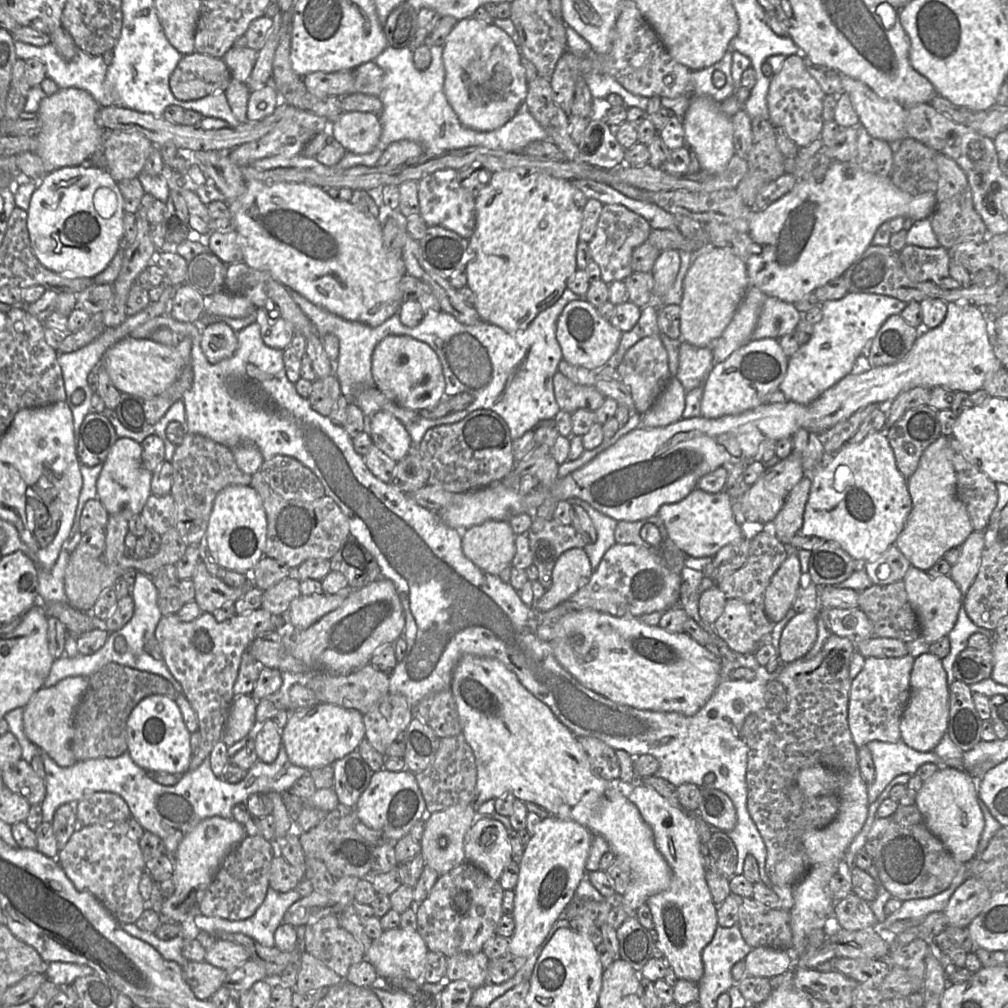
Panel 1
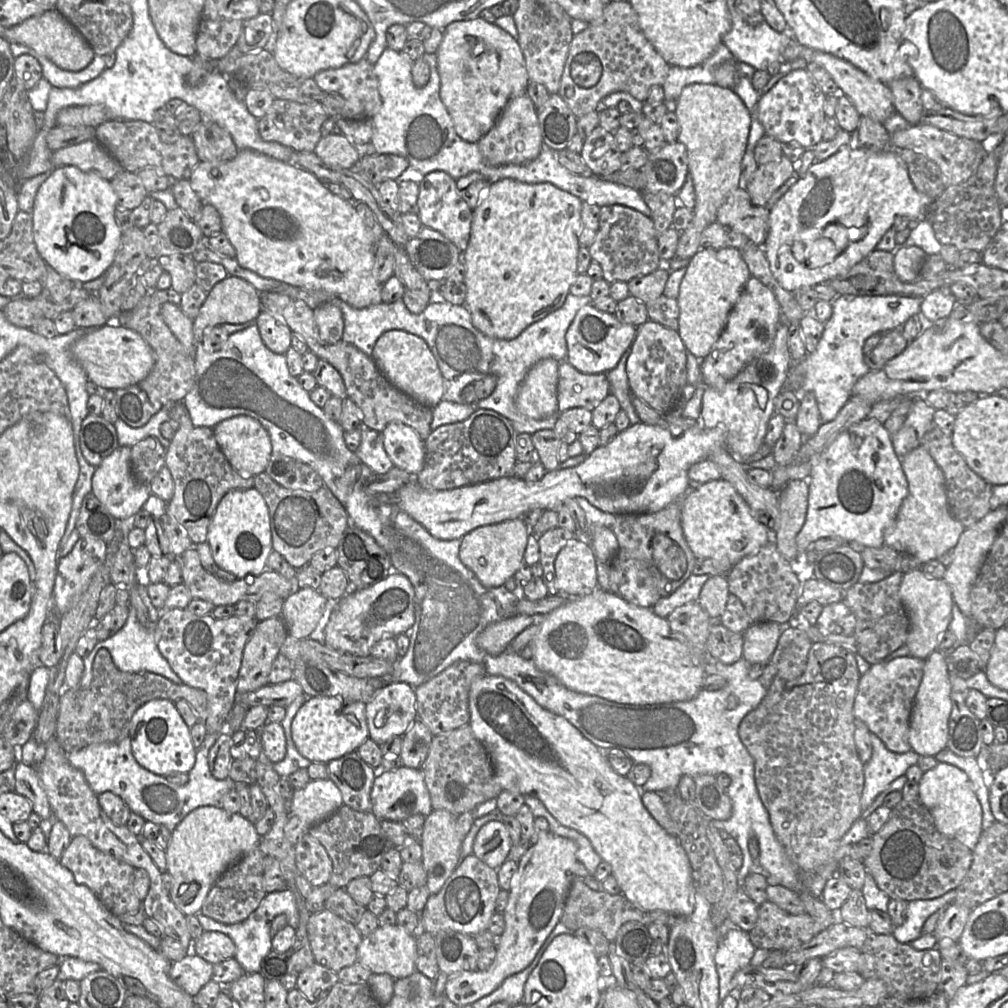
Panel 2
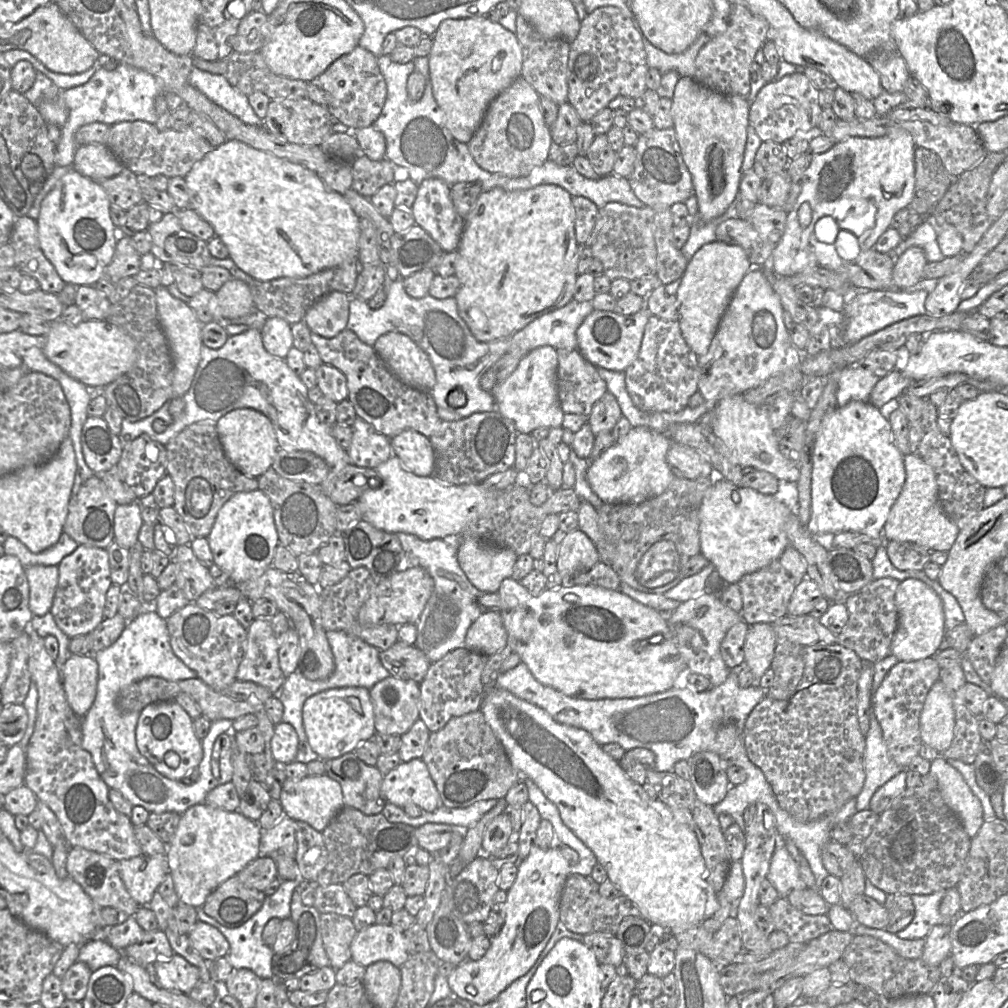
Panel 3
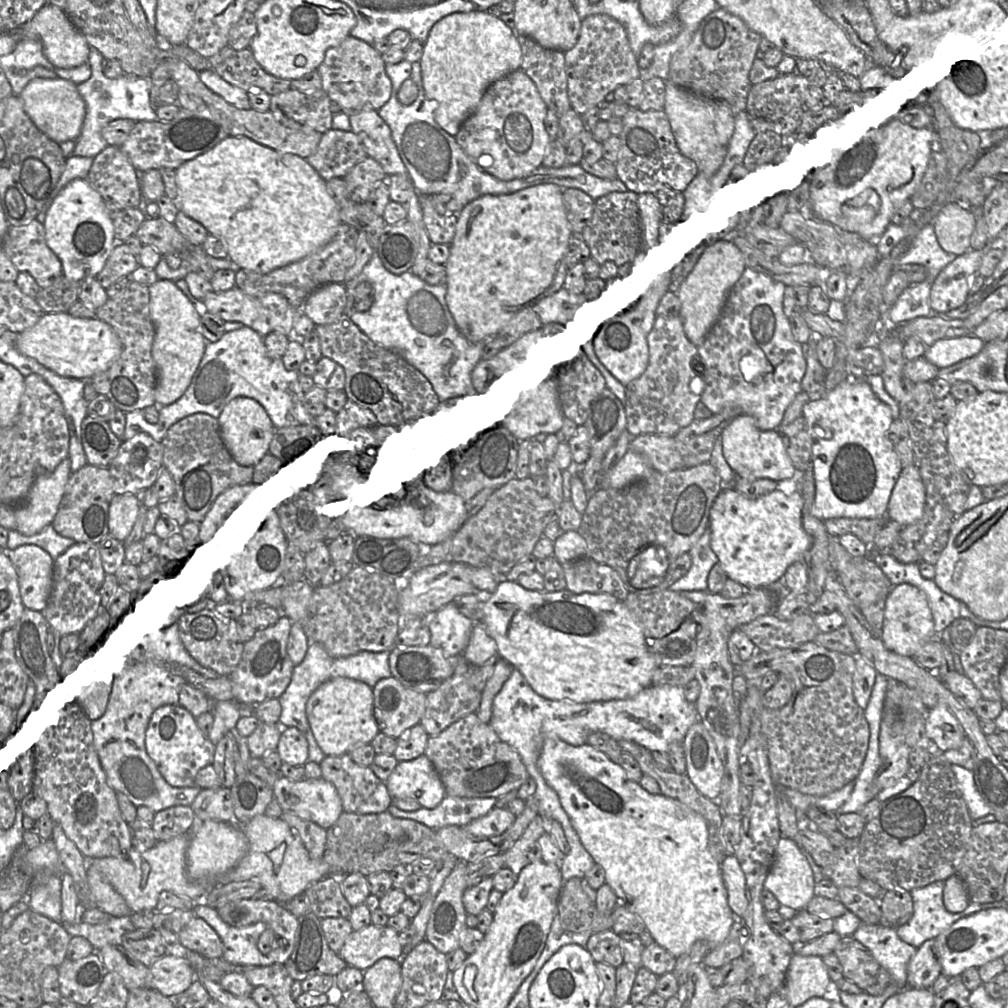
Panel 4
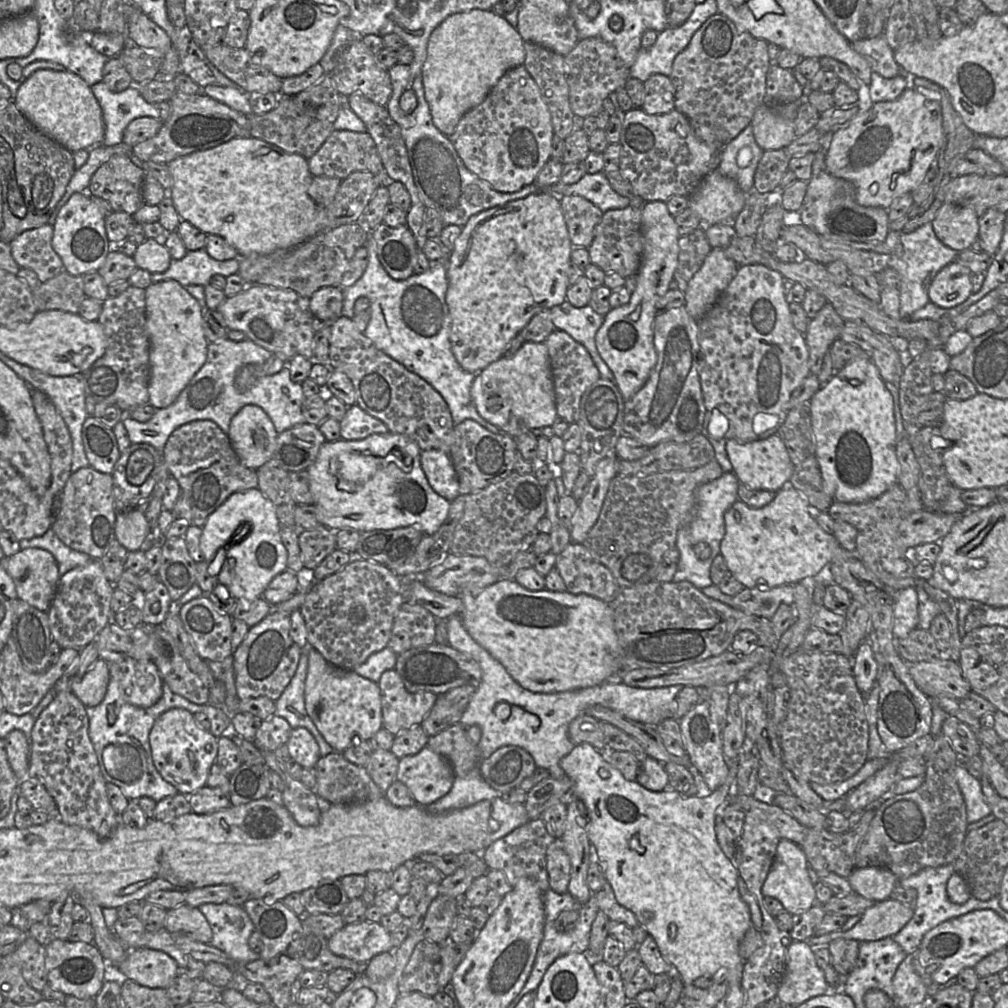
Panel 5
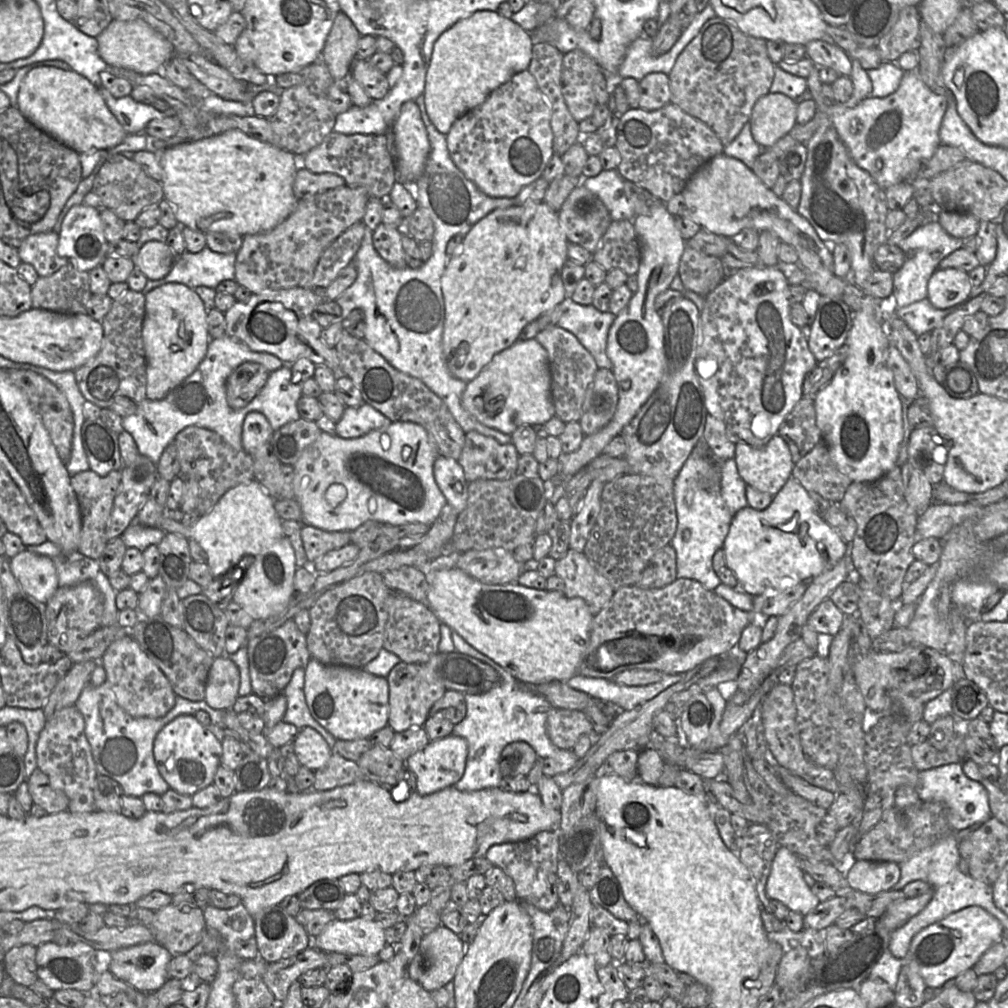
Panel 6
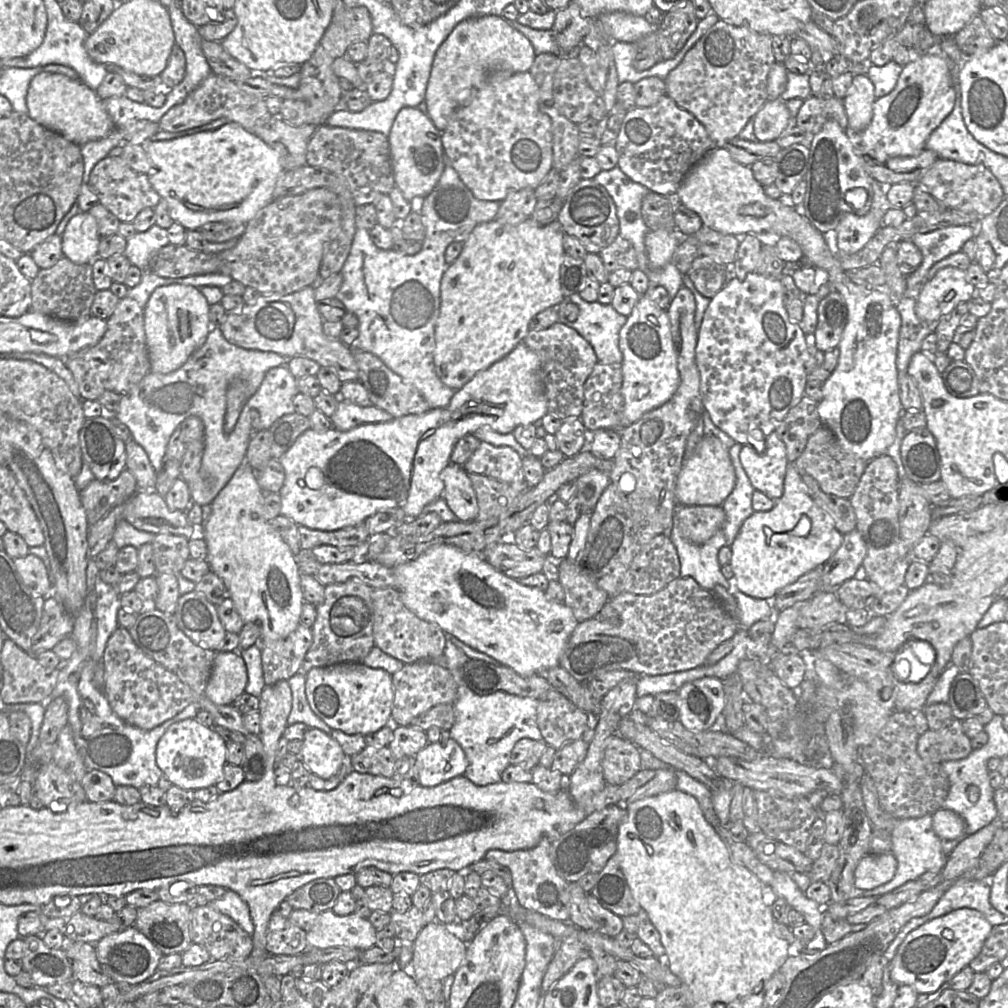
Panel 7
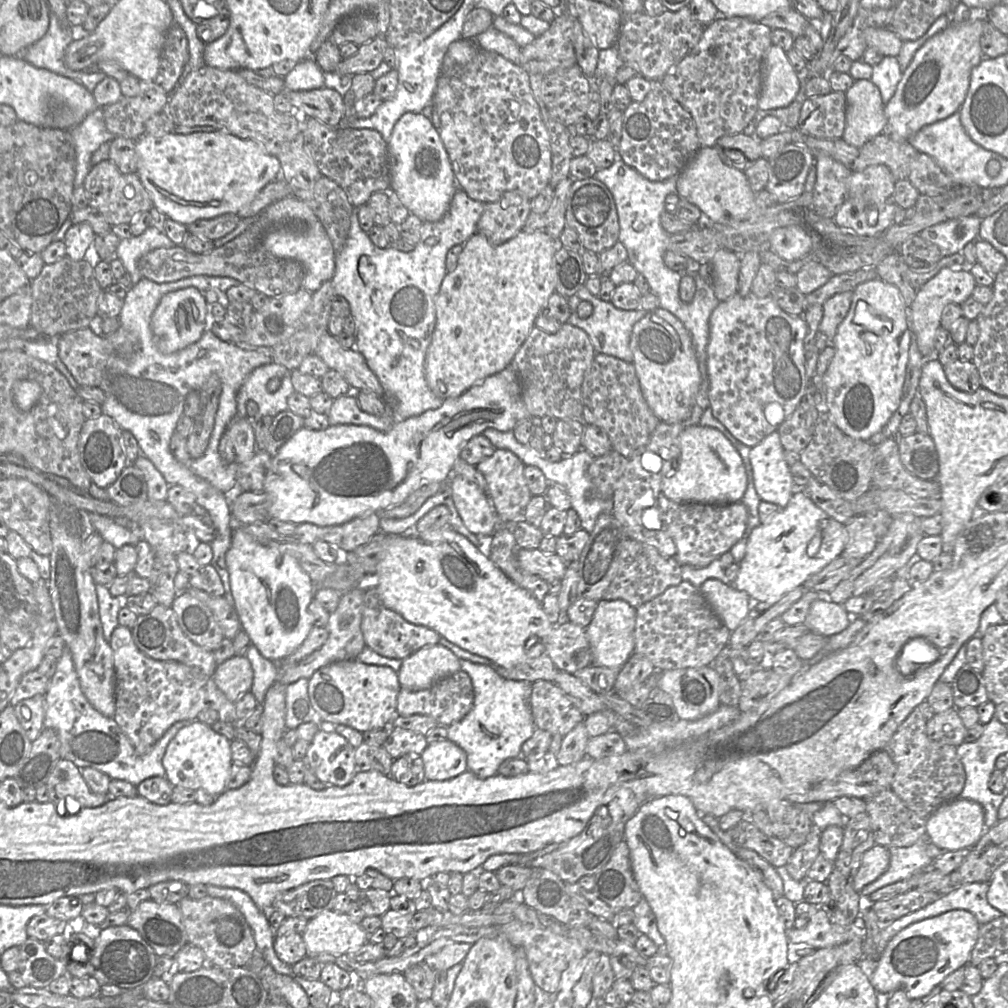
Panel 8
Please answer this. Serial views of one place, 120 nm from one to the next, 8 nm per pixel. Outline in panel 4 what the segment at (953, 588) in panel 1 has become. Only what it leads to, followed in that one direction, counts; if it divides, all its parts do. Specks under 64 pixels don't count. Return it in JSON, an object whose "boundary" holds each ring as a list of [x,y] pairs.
{"boundary":[[[908,583],[891,588],[884,609],[882,640],[886,648],[899,655],[913,657],[924,644],[939,636],[934,629],[932,611],[926,594]]]}

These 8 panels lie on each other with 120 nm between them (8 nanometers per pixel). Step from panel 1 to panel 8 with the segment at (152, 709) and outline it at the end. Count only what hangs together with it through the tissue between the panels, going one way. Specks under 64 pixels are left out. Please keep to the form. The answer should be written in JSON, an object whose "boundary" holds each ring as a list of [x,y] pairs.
{"boundary":[[[192,721],[181,728],[167,746],[162,759],[166,778],[173,786],[198,790],[203,789],[217,797],[226,790],[226,782],[233,763],[231,741],[215,732],[211,725]]]}

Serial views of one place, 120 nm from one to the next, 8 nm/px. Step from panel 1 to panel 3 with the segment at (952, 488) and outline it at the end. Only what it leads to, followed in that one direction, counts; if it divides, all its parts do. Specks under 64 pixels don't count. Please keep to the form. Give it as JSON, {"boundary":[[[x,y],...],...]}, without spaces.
{"boundary":[[[913,453],[904,455],[903,460],[906,479],[890,509],[884,526],[884,538],[886,541],[913,542],[929,551],[948,552],[960,529],[948,519],[940,506],[935,472],[930,465]]]}

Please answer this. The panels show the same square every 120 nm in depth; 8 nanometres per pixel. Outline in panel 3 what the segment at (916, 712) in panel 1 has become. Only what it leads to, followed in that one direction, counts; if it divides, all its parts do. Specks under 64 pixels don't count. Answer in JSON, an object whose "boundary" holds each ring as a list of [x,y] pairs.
{"boundary":[[[941,680],[929,690],[920,715],[920,735],[924,744],[940,754],[947,750],[954,738],[955,711]]]}

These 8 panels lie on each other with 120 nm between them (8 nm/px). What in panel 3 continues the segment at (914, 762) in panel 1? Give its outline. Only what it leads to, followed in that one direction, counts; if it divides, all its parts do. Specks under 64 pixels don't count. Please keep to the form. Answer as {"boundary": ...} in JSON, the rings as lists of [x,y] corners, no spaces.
{"boundary":[[[870,707],[870,727],[865,742],[865,782],[856,797],[856,812],[869,809],[875,792],[903,771],[888,754],[880,724]]]}

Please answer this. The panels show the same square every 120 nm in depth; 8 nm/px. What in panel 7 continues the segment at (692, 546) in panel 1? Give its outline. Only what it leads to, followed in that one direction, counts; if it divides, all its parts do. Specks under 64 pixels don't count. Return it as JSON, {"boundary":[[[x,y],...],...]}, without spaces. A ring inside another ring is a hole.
{"boundary":[[[788,462],[781,498],[770,511],[754,511],[743,522],[730,547],[730,565],[734,573],[735,587],[754,598],[773,598],[778,591],[802,575],[822,567],[839,549],[843,536],[835,528],[828,514],[816,505],[806,490],[795,462]],[[803,516],[811,520],[811,530],[805,537],[793,532]]]}

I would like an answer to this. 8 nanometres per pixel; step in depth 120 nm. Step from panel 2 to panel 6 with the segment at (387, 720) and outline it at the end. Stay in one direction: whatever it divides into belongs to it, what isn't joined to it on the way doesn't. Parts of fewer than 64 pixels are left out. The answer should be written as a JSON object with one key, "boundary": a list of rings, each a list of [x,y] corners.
{"boundary":[[[400,662],[386,677],[389,685],[388,726],[395,733],[422,727],[431,707],[447,689],[422,664]]]}

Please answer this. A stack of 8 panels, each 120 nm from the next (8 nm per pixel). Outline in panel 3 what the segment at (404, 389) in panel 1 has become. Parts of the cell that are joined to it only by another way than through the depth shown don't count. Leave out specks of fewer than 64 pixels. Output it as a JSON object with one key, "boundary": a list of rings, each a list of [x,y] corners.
{"boundary":[[[387,332],[377,338],[373,348],[404,384],[424,392],[434,387],[436,375],[428,355],[407,335]]]}

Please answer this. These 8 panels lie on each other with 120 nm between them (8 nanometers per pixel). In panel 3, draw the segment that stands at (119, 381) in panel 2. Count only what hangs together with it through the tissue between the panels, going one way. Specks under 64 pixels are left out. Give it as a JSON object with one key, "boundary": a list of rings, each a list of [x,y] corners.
{"boundary":[[[59,319],[51,323],[46,334],[44,355],[65,373],[86,386],[105,387],[126,373],[137,358],[137,345],[133,337],[125,330],[104,320],[83,320],[77,325],[70,325]]]}

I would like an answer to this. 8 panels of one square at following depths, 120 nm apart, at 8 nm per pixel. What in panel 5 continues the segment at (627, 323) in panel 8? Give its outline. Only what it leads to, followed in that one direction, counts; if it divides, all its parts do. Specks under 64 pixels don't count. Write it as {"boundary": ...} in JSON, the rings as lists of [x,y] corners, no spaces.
{"boundary":[[[568,300],[552,307],[549,312],[555,329],[568,333],[582,344],[593,359],[601,378],[616,384],[611,369],[600,356],[595,343],[595,335],[604,322],[604,316],[595,312],[588,304],[582,308],[576,308]]]}

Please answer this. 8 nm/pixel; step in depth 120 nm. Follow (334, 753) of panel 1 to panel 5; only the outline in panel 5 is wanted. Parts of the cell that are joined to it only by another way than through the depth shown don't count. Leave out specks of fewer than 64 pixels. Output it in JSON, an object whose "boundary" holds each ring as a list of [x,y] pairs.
{"boundary":[[[313,647],[308,653],[305,709],[314,725],[335,752],[342,753],[353,742],[368,741],[382,728],[381,692],[378,683],[353,670],[329,664]]]}

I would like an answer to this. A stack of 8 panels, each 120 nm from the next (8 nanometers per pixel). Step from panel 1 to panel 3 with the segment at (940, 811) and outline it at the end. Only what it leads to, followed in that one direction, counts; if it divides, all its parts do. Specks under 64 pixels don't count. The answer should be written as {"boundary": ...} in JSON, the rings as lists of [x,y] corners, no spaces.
{"boundary":[[[945,758],[932,761],[930,773],[936,777],[944,801],[958,816],[968,836],[975,837],[984,823],[980,800],[971,791],[961,773]]]}

